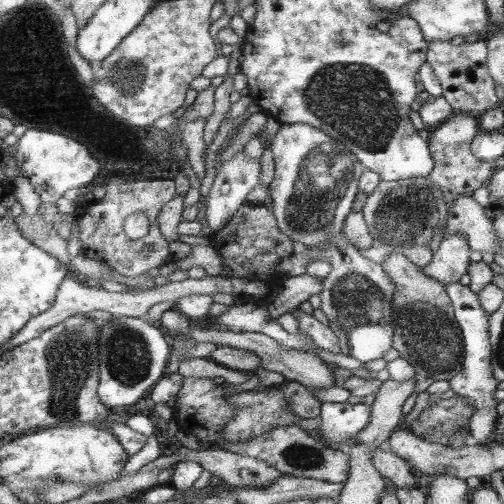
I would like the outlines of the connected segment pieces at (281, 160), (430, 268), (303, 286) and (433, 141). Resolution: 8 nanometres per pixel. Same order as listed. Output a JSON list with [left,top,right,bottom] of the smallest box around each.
[[268,124,367,248],[423,234,471,286],[267,274,323,320],[428,113,497,204]]

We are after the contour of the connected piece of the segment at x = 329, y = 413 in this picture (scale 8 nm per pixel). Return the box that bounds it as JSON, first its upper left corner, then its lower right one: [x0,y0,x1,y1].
[318,400,370,442]

